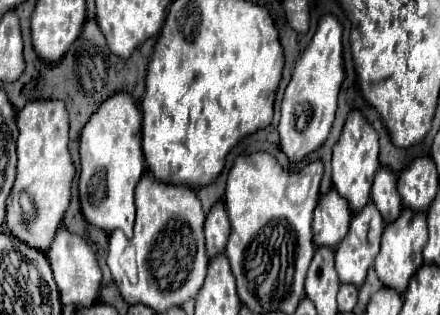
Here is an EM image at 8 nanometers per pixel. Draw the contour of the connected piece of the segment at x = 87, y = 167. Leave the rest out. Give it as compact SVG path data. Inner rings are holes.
M114 93L102 103L80 135L80 205L88 223L114 231L122 229L132 237L134 227L134 189L144 173L142 151L142 112L128 93Z

